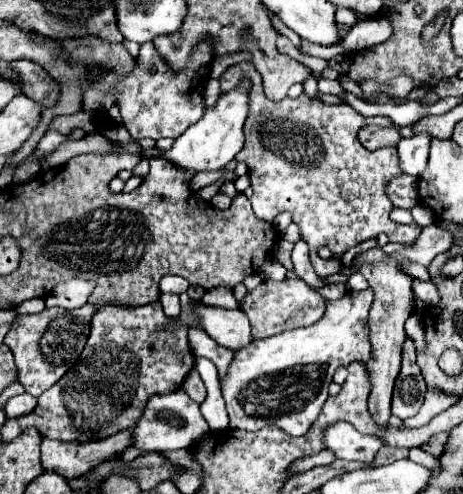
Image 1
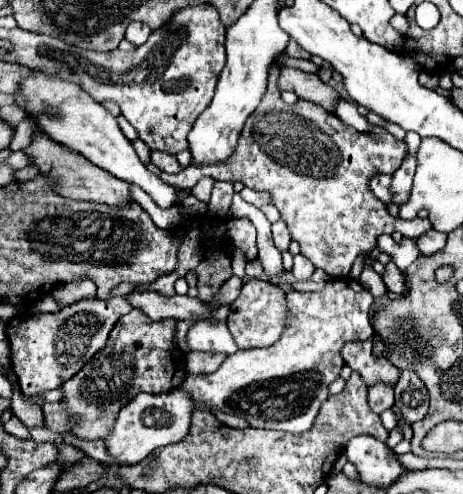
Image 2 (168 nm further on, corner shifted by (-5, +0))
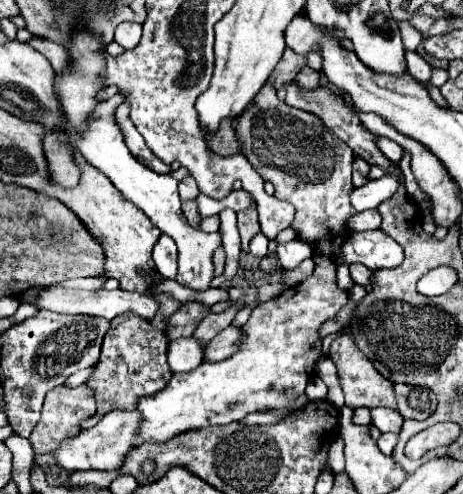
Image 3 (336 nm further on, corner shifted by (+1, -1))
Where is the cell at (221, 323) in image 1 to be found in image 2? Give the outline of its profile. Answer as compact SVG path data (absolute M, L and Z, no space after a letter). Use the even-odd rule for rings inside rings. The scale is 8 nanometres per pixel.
M134 291L128 295L128 303L134 309L140 309L146 313L152 321L162 319L222 319L228 317L228 307L210 309L204 303L200 303L194 297L188 295L172 295L166 297L158 291Z

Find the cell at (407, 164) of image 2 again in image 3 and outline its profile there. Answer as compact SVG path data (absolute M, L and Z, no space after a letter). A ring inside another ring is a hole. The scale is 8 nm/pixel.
M386 174L380 180L372 180L366 186L356 188L352 192L352 206L356 206L358 212L364 212L368 208L378 208L382 202L390 200L400 186L402 178L398 174Z

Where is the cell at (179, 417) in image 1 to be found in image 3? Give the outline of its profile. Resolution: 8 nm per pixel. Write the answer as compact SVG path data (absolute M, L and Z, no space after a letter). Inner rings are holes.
M112 410L94 428L82 430L78 436L68 438L56 450L56 460L66 470L118 470L128 452L136 448L136 438L140 436L140 410Z

